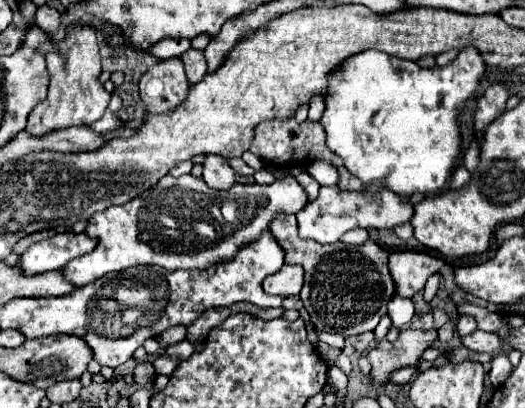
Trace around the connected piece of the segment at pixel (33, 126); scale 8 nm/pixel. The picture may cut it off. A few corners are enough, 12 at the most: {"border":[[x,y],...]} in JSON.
{"border":[[66,30],[46,56],[48,96],[26,130],[94,124],[110,94],[98,82],[96,30]]}

